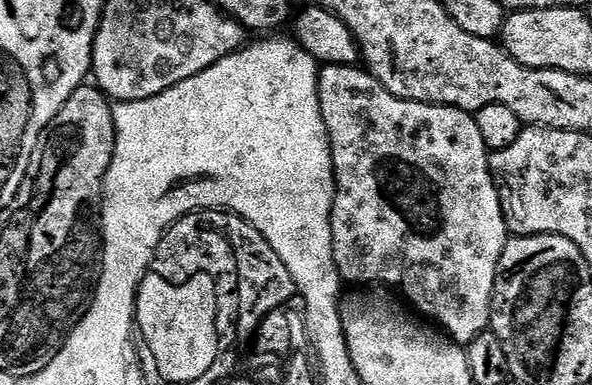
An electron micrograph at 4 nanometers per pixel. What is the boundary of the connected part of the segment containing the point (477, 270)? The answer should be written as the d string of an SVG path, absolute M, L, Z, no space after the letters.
M324 65L317 77L335 165L331 235L340 279L394 288L424 319L438 324L456 342L470 344L490 327L491 300L502 256L499 246L505 249L509 245L508 215L499 218L504 199L495 202L497 194L483 190L487 186L483 174L475 166L463 166L463 162L471 162L471 154L483 154L484 150L471 150L471 146L479 146L481 128L475 130L477 124L467 122L463 113L455 114L455 106L434 106L432 102L410 102L393 96L358 65Z

